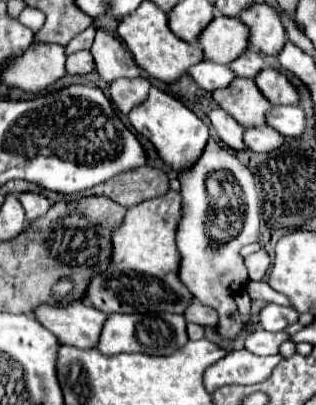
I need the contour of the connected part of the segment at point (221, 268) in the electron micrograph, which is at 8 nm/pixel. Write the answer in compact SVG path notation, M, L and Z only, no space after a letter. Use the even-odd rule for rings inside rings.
M209 137L203 157L179 173L183 195L183 219L177 229L177 249L181 253L181 281L203 305L217 309L217 331L223 339L233 339L243 327L243 319L233 301L233 291L241 289L247 279L247 267L239 255L241 247L255 243L259 233L259 197L253 173L239 163L219 141Z

